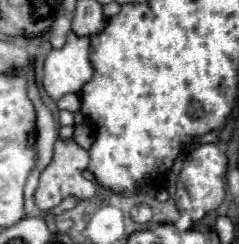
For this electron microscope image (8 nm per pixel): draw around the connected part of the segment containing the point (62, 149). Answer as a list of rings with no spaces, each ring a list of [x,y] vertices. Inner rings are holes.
[[[58,138],[56,146],[54,146],[52,162],[44,168],[44,174],[40,174],[40,182],[38,182],[38,188],[36,188],[36,206],[42,212],[50,212],[68,196],[76,196],[78,200],[92,198],[96,194],[98,184],[84,178],[82,172],[86,170],[86,166],[88,166],[88,152],[84,148],[80,148],[74,140]]]

